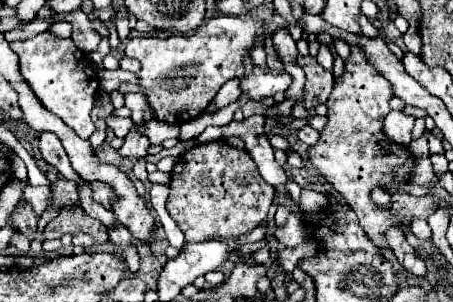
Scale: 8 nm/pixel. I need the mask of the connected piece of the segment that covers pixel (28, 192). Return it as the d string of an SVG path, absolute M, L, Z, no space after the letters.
M27 185L23 190L22 197L32 206L35 214L40 217L46 209L47 201L51 197L48 186L34 187Z

